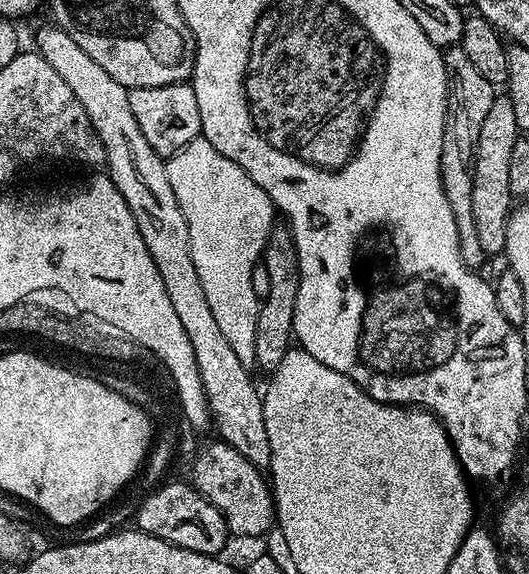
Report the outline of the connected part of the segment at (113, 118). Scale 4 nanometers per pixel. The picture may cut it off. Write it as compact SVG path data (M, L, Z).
M48 23L45 29L37 31L34 49L35 52L42 55L42 59L46 59L46 63L50 63L50 67L54 67L54 71L58 71L58 76L69 85L70 91L74 91L74 99L78 99L78 103L82 103L82 111L86 111L86 119L90 119L98 139L102 139L107 176L112 178L114 187L118 187L122 199L126 199L126 207L130 207L130 215L134 215L134 223L138 223L138 231L142 231L142 239L146 243L146 251L150 251L150 259L154 259L154 267L158 267L158 276L162 278L162 284L166 286L166 296L170 298L170 303L174 306L174 311L182 323L182 331L186 331L186 339L190 339L190 347L194 347L194 363L198 363L198 375L202 377L202 387L208 400L210 421L214 429L216 425L217 431L220 432L217 433L219 440L226 442L230 447L234 447L234 451L238 451L238 455L242 455L250 463L254 463L261 471L267 470L271 466L272 460L270 459L270 439L266 439L266 419L263 417L264 399L261 390L256 390L256 385L252 382L251 375L248 374L250 373L249 366L244 365L237 358L234 349L230 347L230 342L226 340L226 337L222 335L222 330L218 328L218 322L214 320L214 311L210 311L210 302L206 300L206 291L202 291L202 279L198 279L198 267L194 267L194 255L190 251L190 227L186 223L186 215L182 215L182 207L178 207L178 199L174 199L174 187L170 187L165 158L159 157L154 151L154 147L150 147L150 143L146 143L146 135L142 135L142 131L138 128L138 123L134 120L134 111L130 111L127 87L122 83L118 83L118 79L111 77L99 63L94 63L94 59L90 59L90 55L86 55L86 51L82 51L82 47L78 47L78 43L74 43L74 39L70 39L70 35L66 35L66 31L62 31L59 25L55 23Z

